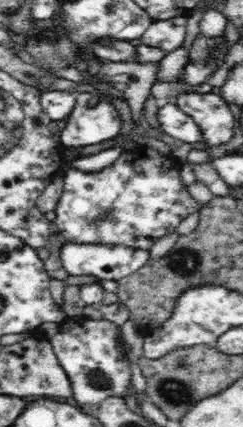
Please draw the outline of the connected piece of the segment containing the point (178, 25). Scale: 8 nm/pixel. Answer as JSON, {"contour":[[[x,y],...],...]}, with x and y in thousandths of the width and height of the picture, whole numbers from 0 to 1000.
{"contour":[[[716,40],[671,49],[634,47],[560,101],[663,112],[683,124],[708,122],[753,108],[770,52],[770,40]]]}

